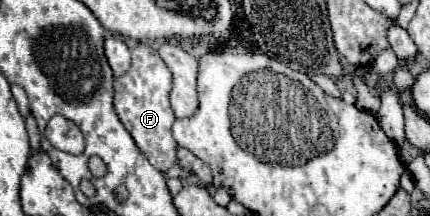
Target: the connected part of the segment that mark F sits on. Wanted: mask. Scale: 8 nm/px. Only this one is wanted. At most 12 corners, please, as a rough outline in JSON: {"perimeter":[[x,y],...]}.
{"perimeter":[[147,43],[115,77],[113,107],[161,173],[177,165],[173,75]]}

